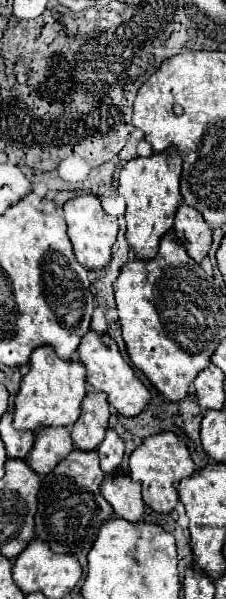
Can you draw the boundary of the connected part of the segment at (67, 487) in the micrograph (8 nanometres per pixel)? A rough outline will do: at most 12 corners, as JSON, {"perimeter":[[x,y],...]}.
{"perimeter":[[96,450],[44,476],[36,538],[88,568],[112,506]]}

